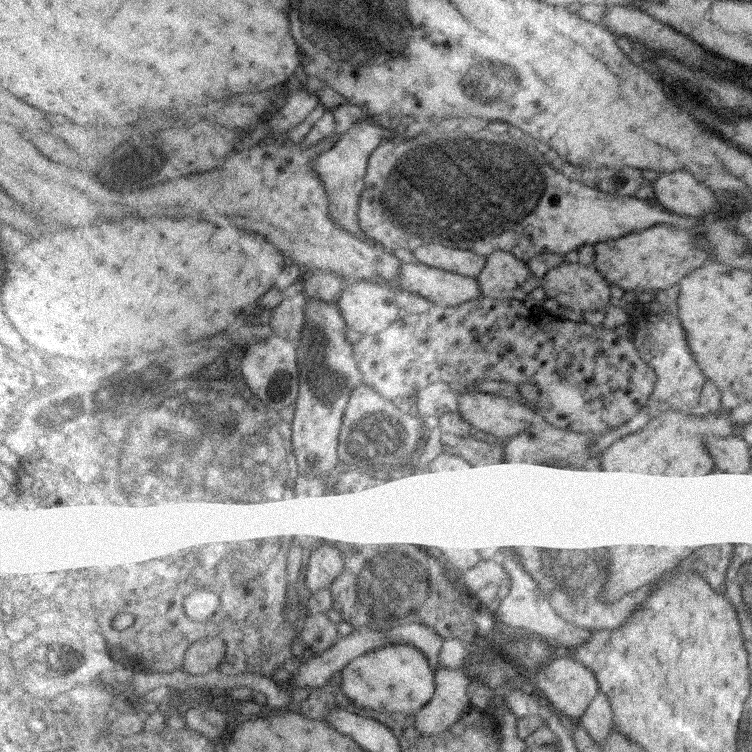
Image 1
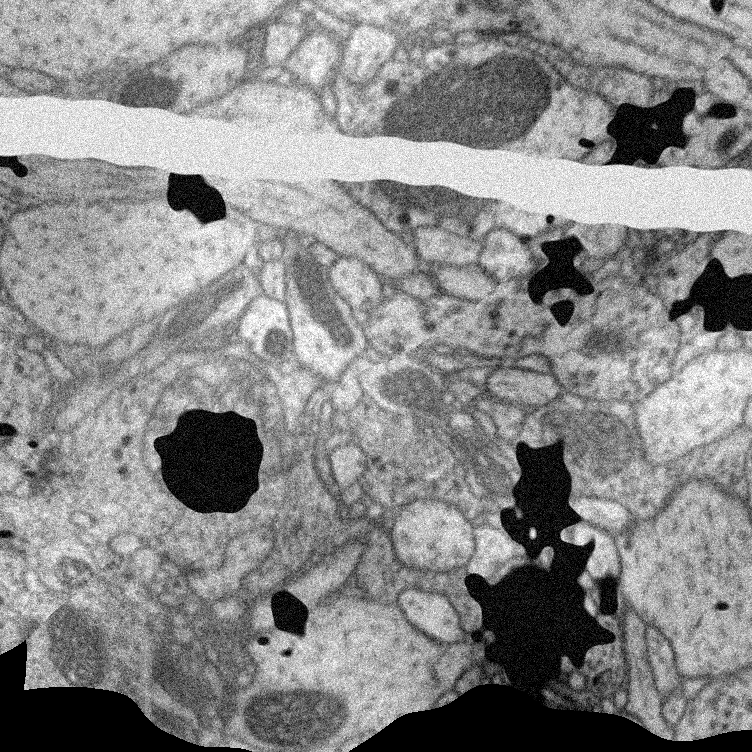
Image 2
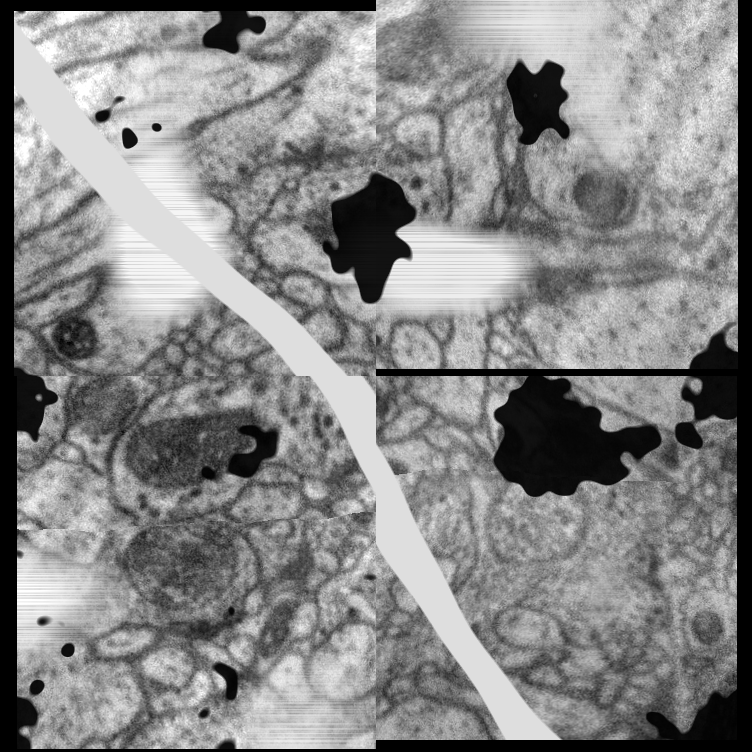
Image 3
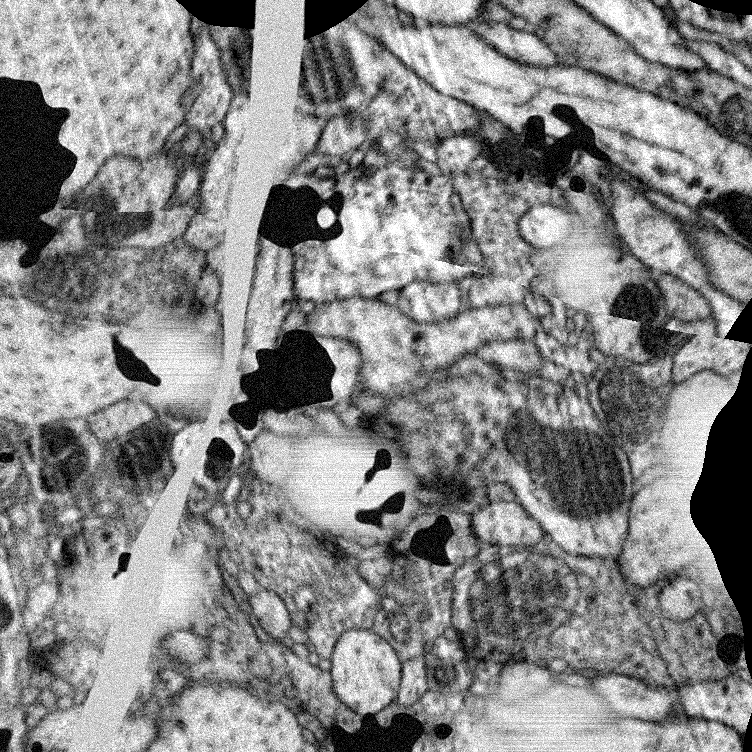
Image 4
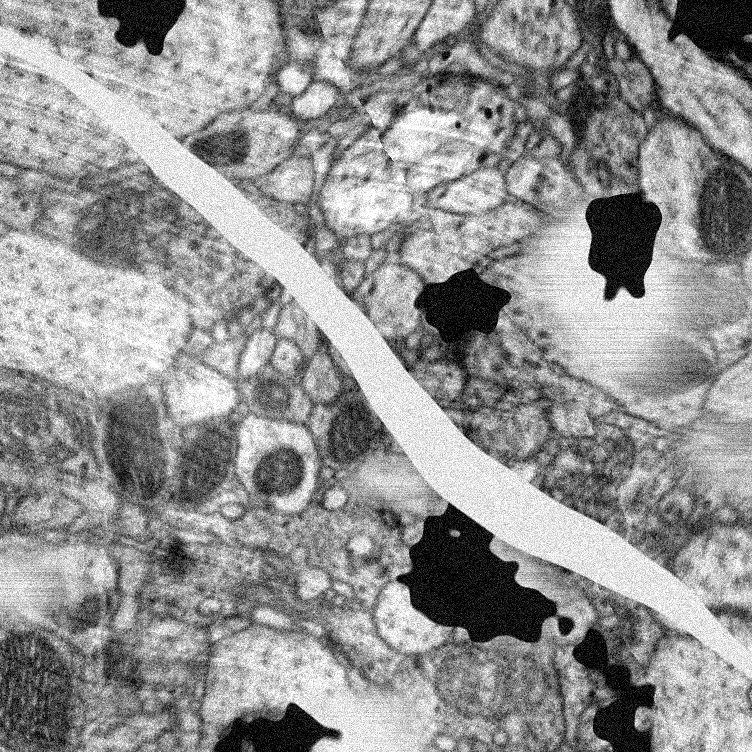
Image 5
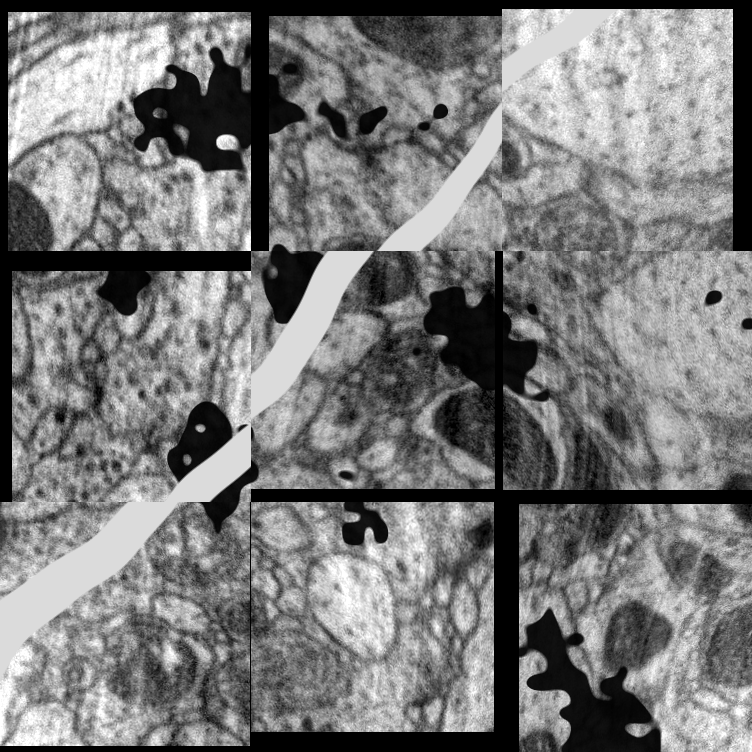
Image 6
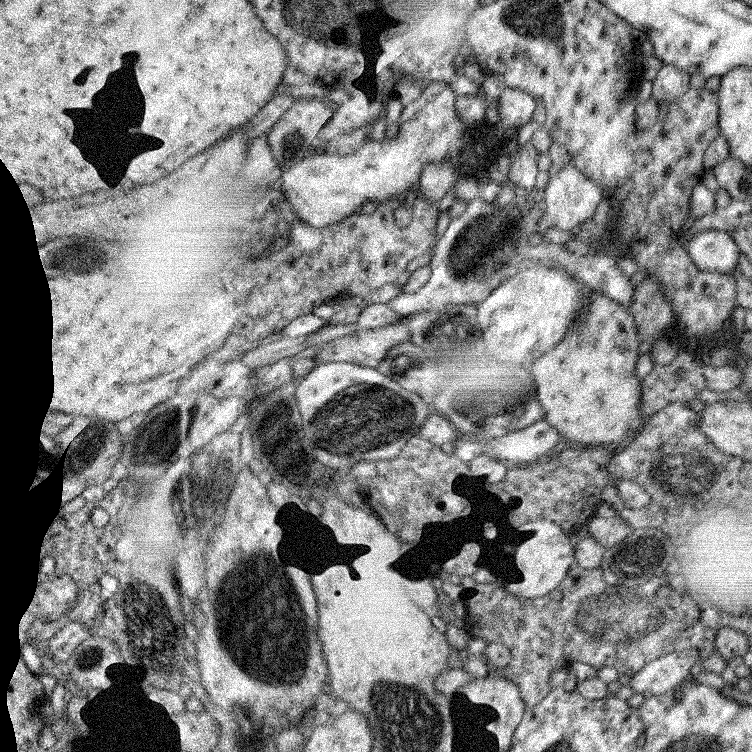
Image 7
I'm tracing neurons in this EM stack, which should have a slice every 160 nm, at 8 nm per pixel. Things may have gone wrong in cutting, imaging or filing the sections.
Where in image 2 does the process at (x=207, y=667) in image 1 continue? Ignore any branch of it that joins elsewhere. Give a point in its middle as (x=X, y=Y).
(x=243, y=554)

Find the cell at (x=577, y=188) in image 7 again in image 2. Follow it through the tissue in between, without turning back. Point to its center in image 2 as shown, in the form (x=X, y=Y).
(x=433, y=246)

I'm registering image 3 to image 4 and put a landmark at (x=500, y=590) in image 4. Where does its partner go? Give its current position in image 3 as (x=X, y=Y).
(x=213, y=568)

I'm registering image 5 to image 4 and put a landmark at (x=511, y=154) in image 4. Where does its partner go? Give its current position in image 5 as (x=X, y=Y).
(x=584, y=41)

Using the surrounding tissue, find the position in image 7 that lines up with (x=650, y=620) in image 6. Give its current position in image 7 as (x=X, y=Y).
(x=239, y=598)

